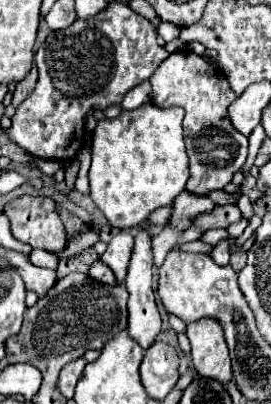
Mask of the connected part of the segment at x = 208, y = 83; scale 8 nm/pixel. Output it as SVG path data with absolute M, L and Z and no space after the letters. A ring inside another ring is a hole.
M181 51L169 55L149 79L153 85L153 105L167 107L183 107L185 119L185 143L189 153L191 177L187 181L187 191L193 195L209 195L211 191L225 189L231 183L233 175L241 171L247 159L247 137L241 135L229 121L227 107L237 99L231 91L227 77L201 55L193 51Z

